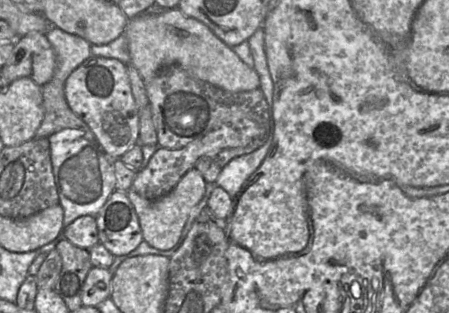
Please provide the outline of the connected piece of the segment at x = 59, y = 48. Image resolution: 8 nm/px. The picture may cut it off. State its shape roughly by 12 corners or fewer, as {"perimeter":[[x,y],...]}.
{"perimeter":[[56,27],[46,32],[63,84],[91,54],[91,44]]}

